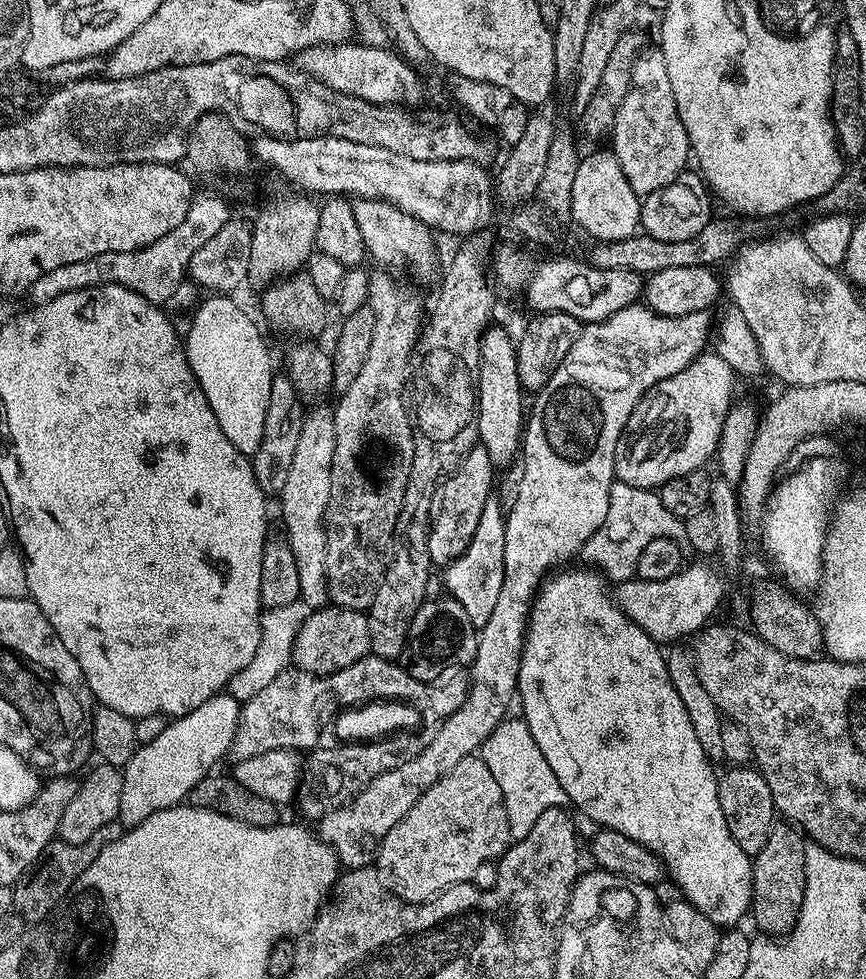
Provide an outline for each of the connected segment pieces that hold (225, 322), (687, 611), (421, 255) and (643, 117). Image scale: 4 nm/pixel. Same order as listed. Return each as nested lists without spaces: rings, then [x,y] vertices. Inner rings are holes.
[[[212,294],[192,316],[188,336],[183,337],[190,370],[222,426],[222,434],[238,446],[246,457],[260,449],[266,426],[266,406],[270,406],[270,386],[274,369],[268,344],[260,328],[232,301],[228,294]]]
[[[689,563],[687,566],[681,568],[678,574],[674,574],[665,580],[633,578],[625,580],[619,585],[620,596],[618,592],[618,603],[620,607],[623,608],[625,614],[635,624],[642,626],[642,630],[646,630],[646,634],[650,634],[650,638],[656,641],[657,644],[668,646],[673,642],[683,641],[685,638],[688,638],[684,636],[690,635],[689,637],[691,637],[693,634],[699,633],[713,619],[711,616],[715,614],[716,607],[719,606],[720,599],[724,596],[724,580],[708,565],[711,563],[700,563],[704,564]]]
[[[356,198],[352,200],[352,209],[354,218],[358,221],[358,230],[362,233],[364,251],[379,263],[379,267],[396,272],[398,268],[408,265],[409,270],[420,278],[428,277],[437,268],[437,237],[433,229],[423,224],[419,218],[389,204],[387,200]]]
[[[658,46],[641,47],[630,74],[628,93],[620,99],[615,109],[616,122],[610,133],[610,151],[618,158],[630,186],[640,197],[646,197],[662,186],[670,186],[674,178],[685,171],[690,160],[688,135],[678,118],[678,106],[674,102],[674,86],[670,86],[670,73],[666,70],[666,58]]]

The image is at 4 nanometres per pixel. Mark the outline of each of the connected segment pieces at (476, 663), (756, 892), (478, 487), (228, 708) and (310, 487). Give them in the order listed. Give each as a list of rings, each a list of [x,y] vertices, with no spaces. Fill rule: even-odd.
[[[637,302],[626,306],[622,310],[618,310],[618,314],[601,320],[599,324],[584,324],[580,329],[578,338],[574,342],[574,346],[570,346],[570,354],[566,354],[566,358],[562,358],[562,362],[558,366],[558,370],[554,370],[550,382],[546,382],[546,386],[541,392],[535,393],[534,400],[536,400],[536,405],[534,405],[533,408],[531,405],[530,411],[527,413],[522,437],[522,463],[525,468],[523,483],[519,489],[518,502],[515,503],[513,509],[506,512],[508,517],[508,521],[506,522],[506,562],[504,563],[502,591],[498,594],[498,606],[494,606],[494,611],[490,614],[490,619],[486,622],[486,626],[479,629],[478,632],[480,641],[478,642],[476,656],[470,665],[471,672],[468,697],[466,698],[466,702],[462,702],[462,706],[460,706],[458,710],[454,710],[454,714],[450,714],[443,723],[441,723],[444,725],[433,734],[432,741],[430,741],[429,744],[427,741],[427,743],[421,747],[418,758],[410,758],[406,762],[394,766],[394,770],[386,770],[386,774],[378,774],[378,778],[374,778],[374,782],[370,782],[370,786],[363,788],[348,804],[344,804],[341,808],[336,808],[333,812],[328,812],[320,817],[318,821],[318,835],[320,839],[332,847],[337,861],[339,861],[345,869],[351,870],[354,868],[369,867],[369,865],[377,859],[380,844],[386,838],[386,834],[390,834],[390,830],[394,830],[394,826],[398,826],[398,822],[402,818],[406,818],[406,814],[414,806],[414,802],[418,802],[418,798],[422,798],[422,794],[426,794],[426,790],[430,790],[430,786],[434,786],[434,782],[438,782],[446,773],[454,770],[454,766],[458,766],[458,762],[462,762],[462,758],[479,753],[481,751],[481,745],[490,738],[492,732],[499,723],[502,722],[504,716],[509,715],[511,708],[508,707],[510,707],[511,704],[513,707],[514,701],[518,696],[516,690],[516,675],[520,669],[520,659],[522,658],[522,650],[524,649],[524,636],[528,633],[528,616],[532,612],[532,604],[536,600],[536,593],[540,591],[540,586],[544,583],[549,573],[559,569],[561,566],[567,565],[569,561],[571,561],[568,560],[571,556],[579,557],[581,553],[583,553],[588,539],[598,530],[598,526],[602,526],[606,522],[606,510],[610,510],[610,490],[616,480],[616,451],[620,449],[622,437],[627,429],[628,420],[631,418],[632,412],[640,405],[642,397],[644,397],[646,393],[651,392],[653,386],[655,386],[659,380],[665,380],[674,374],[678,374],[678,370],[686,370],[686,366],[690,366],[690,362],[695,360],[697,356],[701,355],[701,353],[709,347],[710,333],[714,328],[713,317],[710,317],[711,315],[709,315],[708,312],[695,312],[694,314],[682,314],[681,316],[663,316],[662,314],[652,311],[651,308],[645,306],[643,303]]]
[[[777,822],[766,838],[766,846],[752,861],[752,906],[750,920],[760,927],[763,935],[783,938],[792,931],[802,910],[802,898],[806,890],[805,837],[799,828],[787,823]]]
[[[477,446],[468,451],[455,472],[437,488],[432,499],[432,523],[428,526],[428,545],[433,565],[452,564],[470,546],[474,530],[478,530],[478,518],[482,518],[482,510],[486,507],[486,498],[494,495],[492,472],[494,466],[490,462],[490,454]]]
[[[221,694],[202,702],[198,710],[190,710],[184,716],[177,716],[165,723],[162,734],[154,742],[137,747],[130,762],[122,771],[122,806],[118,817],[125,829],[138,826],[150,814],[158,810],[174,808],[185,803],[186,797],[202,782],[204,776],[223,756],[232,750],[232,743],[240,725],[241,701],[227,694]]]
[[[316,406],[305,415],[302,435],[294,450],[294,463],[286,477],[286,486],[278,494],[280,512],[284,515],[284,528],[290,546],[294,550],[294,560],[298,562],[298,582],[300,599],[312,609],[325,607],[329,603],[328,575],[326,574],[326,542],[328,530],[326,517],[330,502],[330,474],[334,462],[334,412],[331,407]]]

